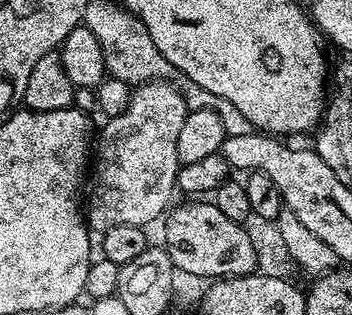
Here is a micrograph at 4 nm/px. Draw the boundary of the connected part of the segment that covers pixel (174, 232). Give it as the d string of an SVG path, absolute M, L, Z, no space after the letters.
M214 203L182 204L179 208L171 207L165 220L164 247L179 273L225 278L248 276L257 269L256 252L248 234L245 233L241 224L232 222L232 218L226 217L221 210L216 210Z

